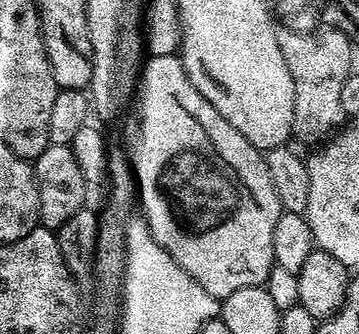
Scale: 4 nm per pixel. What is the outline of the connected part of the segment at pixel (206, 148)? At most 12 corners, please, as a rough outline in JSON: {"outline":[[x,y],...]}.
{"outline":[[179,56],[143,62],[126,148],[154,239],[217,299],[264,285],[265,154]]}

